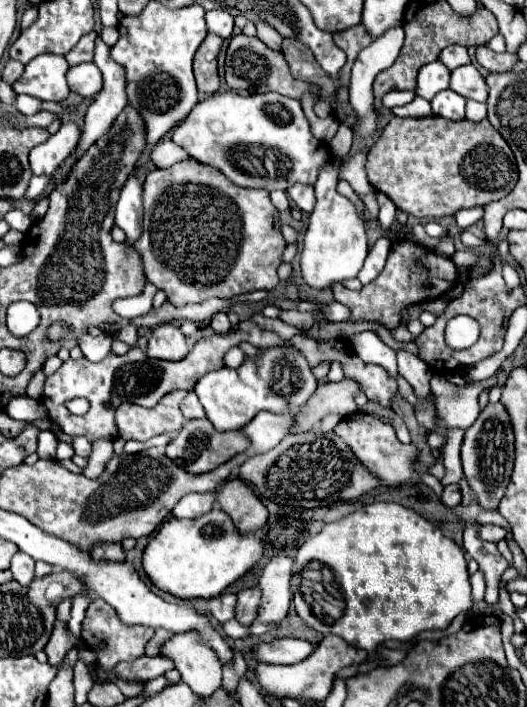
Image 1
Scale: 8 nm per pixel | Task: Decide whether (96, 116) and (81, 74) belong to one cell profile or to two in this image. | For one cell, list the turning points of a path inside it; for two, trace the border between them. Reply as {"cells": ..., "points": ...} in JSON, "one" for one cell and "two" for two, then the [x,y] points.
{"cells":"two","points":[[92,62],[101,70],[104,81],[103,90],[97,93],[92,100]]}

